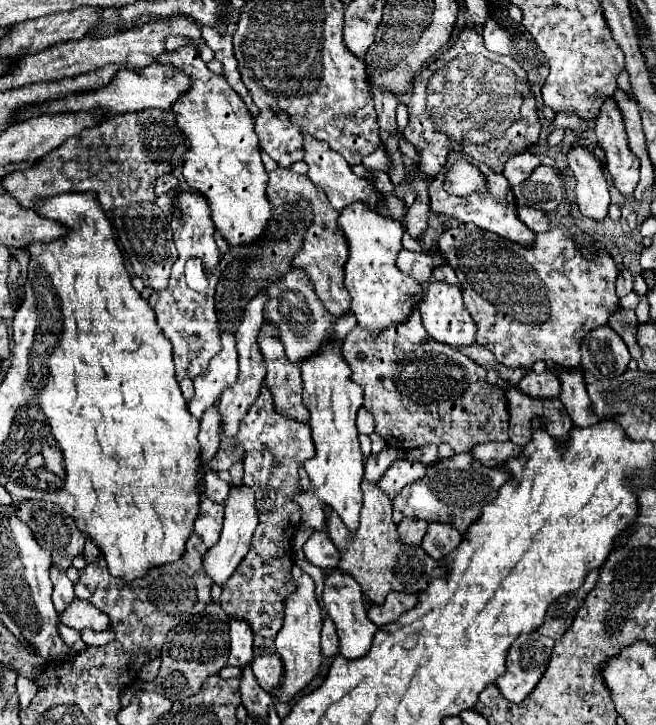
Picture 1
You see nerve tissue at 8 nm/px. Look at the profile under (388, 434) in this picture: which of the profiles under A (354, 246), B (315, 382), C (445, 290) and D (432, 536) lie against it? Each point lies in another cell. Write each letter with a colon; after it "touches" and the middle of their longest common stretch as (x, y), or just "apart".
A: touches (386, 326)
B: touches (351, 373)
C: touches (430, 334)
D: apart

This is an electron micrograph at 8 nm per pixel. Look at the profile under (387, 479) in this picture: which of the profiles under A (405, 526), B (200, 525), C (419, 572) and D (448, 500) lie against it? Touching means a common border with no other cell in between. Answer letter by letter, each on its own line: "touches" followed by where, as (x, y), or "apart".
A: apart
B: apart
C: touches (383, 492)
D: touches (409, 484)

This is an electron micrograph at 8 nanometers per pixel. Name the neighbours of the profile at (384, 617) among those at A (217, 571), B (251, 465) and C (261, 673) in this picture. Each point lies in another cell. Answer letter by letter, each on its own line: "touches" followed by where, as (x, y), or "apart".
A: apart
B: apart
C: apart

